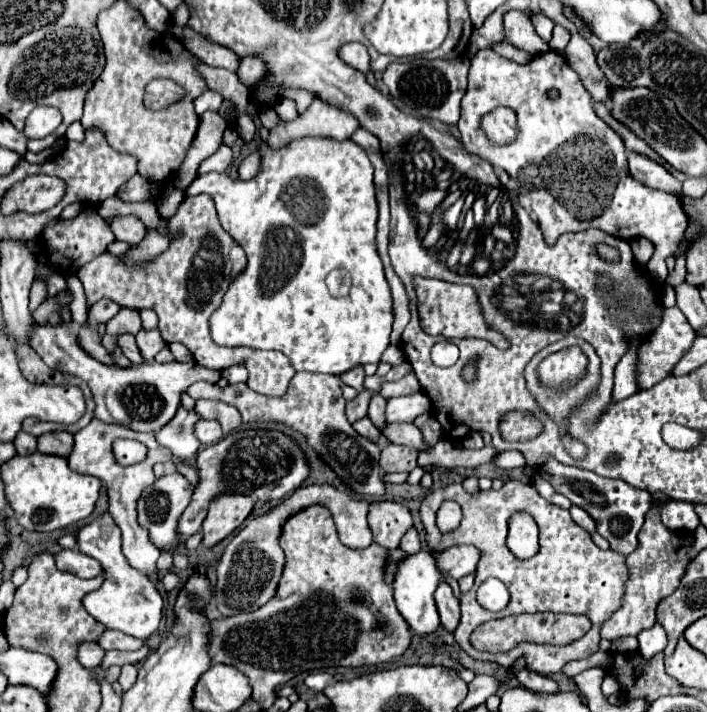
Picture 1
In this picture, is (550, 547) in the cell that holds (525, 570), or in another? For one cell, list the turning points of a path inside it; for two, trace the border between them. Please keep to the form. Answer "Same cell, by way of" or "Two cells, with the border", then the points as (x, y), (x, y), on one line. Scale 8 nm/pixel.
Same cell, by way of (539, 559)

